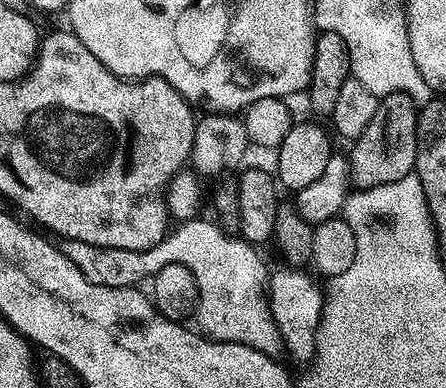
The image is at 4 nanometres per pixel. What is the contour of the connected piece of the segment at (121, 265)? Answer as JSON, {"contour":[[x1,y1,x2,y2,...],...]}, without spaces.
{"contour":[[203,219,182,221,168,231,160,244,149,250,117,250,93,246,80,240,64,239,61,251,89,282,97,286,133,288,142,285,143,279,146,281,154,277,165,266,181,264,193,274,197,282,197,328,202,335,212,340,249,346,266,356,282,357,285,345,281,330,277,330,277,322,273,322,269,299,269,269,259,257,260,249,223,231,214,219]]}

